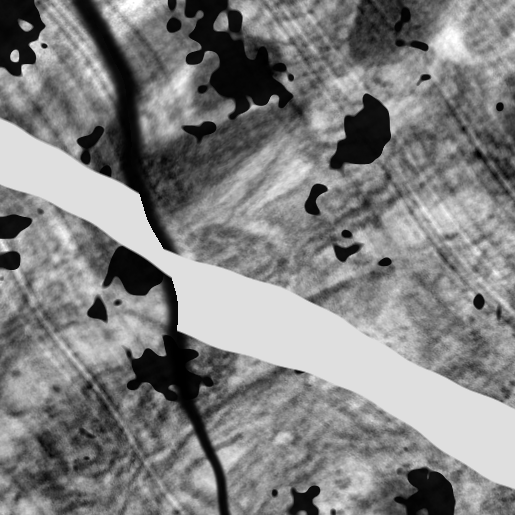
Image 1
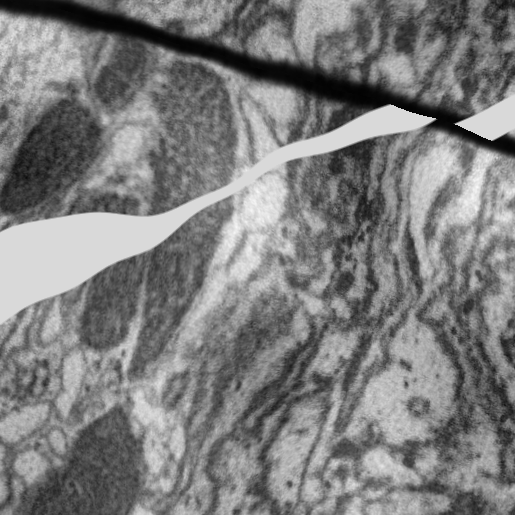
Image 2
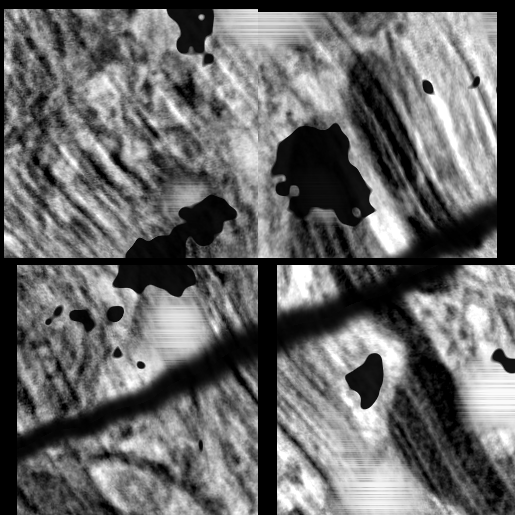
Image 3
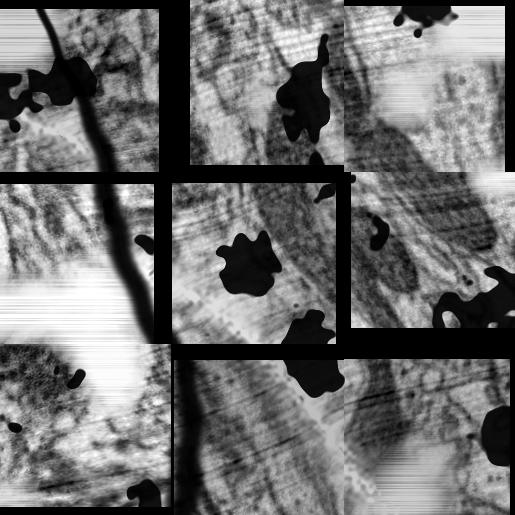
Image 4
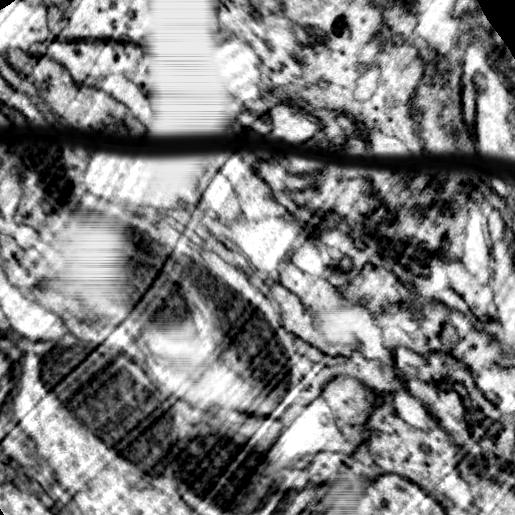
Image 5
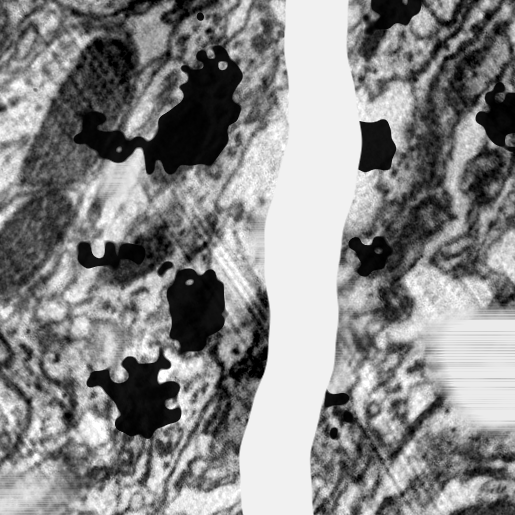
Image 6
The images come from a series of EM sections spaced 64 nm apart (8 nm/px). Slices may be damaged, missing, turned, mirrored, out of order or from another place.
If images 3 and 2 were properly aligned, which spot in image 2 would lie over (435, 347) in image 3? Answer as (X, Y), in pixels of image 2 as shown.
(111, 398)

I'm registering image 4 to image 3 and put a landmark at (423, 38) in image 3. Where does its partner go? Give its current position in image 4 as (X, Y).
(389, 32)

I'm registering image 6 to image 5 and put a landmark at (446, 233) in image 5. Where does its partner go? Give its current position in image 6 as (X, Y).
(225, 447)

